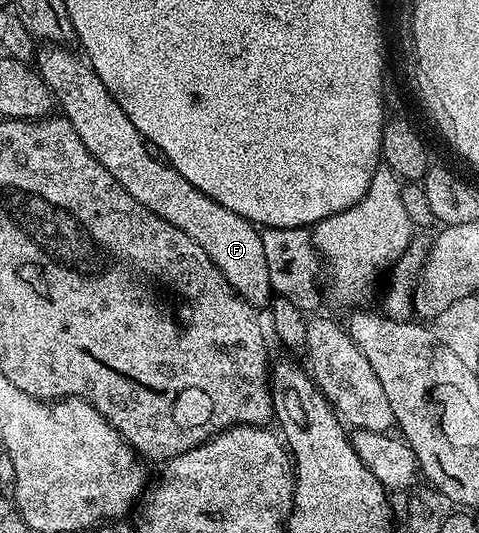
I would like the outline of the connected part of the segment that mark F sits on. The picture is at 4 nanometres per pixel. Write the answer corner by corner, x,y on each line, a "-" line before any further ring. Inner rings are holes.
55,45
40,46
34,56
33,63
39,75
47,82
54,102
58,106
59,103
63,106
62,114
71,122
73,129
77,129
77,137
81,137
85,149
89,149
89,153
93,153
93,157
97,157
97,161
101,161
101,165
105,165
105,169
109,169
109,173
113,173
113,177
117,177
121,189
125,189
125,193
129,193
129,197
133,197
133,201
141,201
141,205
145,205
145,209
155,211
165,221
169,221
169,225
177,225
177,229
189,233
189,237
193,237
193,241
197,241
197,245
201,245
201,249
205,249
205,253
209,253
209,261
213,261
213,265
217,265
217,269
221,269
225,281
229,281
232,289
245,302
250,303
256,309
262,309
263,306
266,308
272,298
273,290
270,285
269,269
266,267
260,228
256,224
250,223
245,217
233,213
233,209
225,209
225,205
213,201
213,197
201,193
201,189
189,185
189,181
185,181
185,177
181,177
181,173
177,173
177,169
173,169
170,163
153,161
153,157
149,157
149,152
145,149
143,135
135,128
133,121
129,121
129,117
125,117
121,105
117,105
117,101
113,101
113,97
109,93
109,89
105,89
101,77
97,77
95,70
80,56
79,60
77,56
66,55
63,51
66,50

